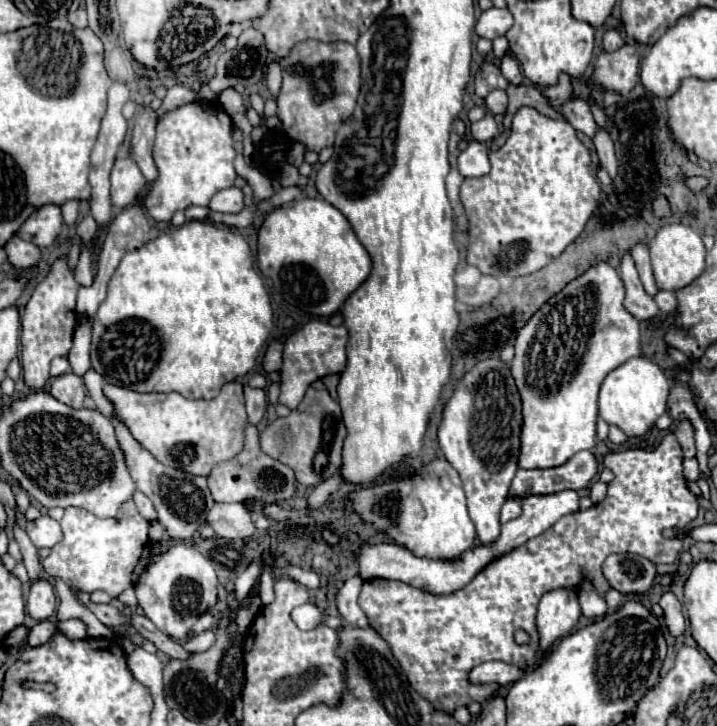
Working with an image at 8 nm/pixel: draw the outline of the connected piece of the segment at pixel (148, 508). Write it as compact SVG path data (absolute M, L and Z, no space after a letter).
M137 491L135 497L133 497L133 501L135 501L139 513L141 513L147 521L155 521L155 519L157 519L157 511L155 511L155 507L153 507L153 503L151 503L151 499L149 499L147 495L143 495L141 491Z

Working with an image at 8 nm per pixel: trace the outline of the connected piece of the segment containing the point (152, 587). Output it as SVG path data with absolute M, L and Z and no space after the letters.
M177 543L169 547L167 553L157 563L149 563L145 567L139 581L135 583L135 595L137 595L139 607L145 611L145 617L153 621L159 631L167 633L173 639L185 639L189 629L199 619L199 615L207 613L217 603L217 575L215 575L213 563L205 555L201 555L193 545Z

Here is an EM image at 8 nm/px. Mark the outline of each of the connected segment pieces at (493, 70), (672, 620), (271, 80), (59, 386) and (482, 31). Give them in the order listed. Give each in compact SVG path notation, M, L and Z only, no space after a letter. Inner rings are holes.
M485 63L481 67L481 71L477 73L477 77L475 77L475 95L487 97L489 91L493 91L493 89L507 89L507 85L509 85L509 81L501 75L497 65Z
M667 591L661 601L659 601L661 609L663 609L663 617L665 617L665 625L669 629L671 635L681 635L685 631L685 619L683 619L683 611L681 611L681 603L677 601L677 597Z
M277 61L269 63L269 67L267 67L267 87L269 87L269 91L271 91L273 97L281 89L281 67L279 67Z
M65 373L65 375L51 379L49 393L65 405L69 405L73 409L81 409L83 399L85 399L85 383L81 377L73 375L73 373Z
M487 9L481 13L481 17L477 19L477 27L475 33L483 39L493 41L495 37L501 37L507 33L507 29L513 25L513 17L507 9Z

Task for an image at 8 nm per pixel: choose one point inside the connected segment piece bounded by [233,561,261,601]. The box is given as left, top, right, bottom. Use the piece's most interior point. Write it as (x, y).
(243, 583)

